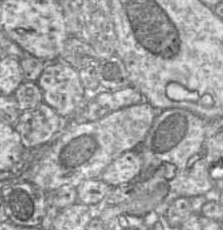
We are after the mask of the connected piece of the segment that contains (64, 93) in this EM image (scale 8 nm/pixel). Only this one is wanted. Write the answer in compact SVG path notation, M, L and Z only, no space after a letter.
M55 60L46 62L36 81L43 94L43 101L62 117L70 117L85 96L79 70Z

